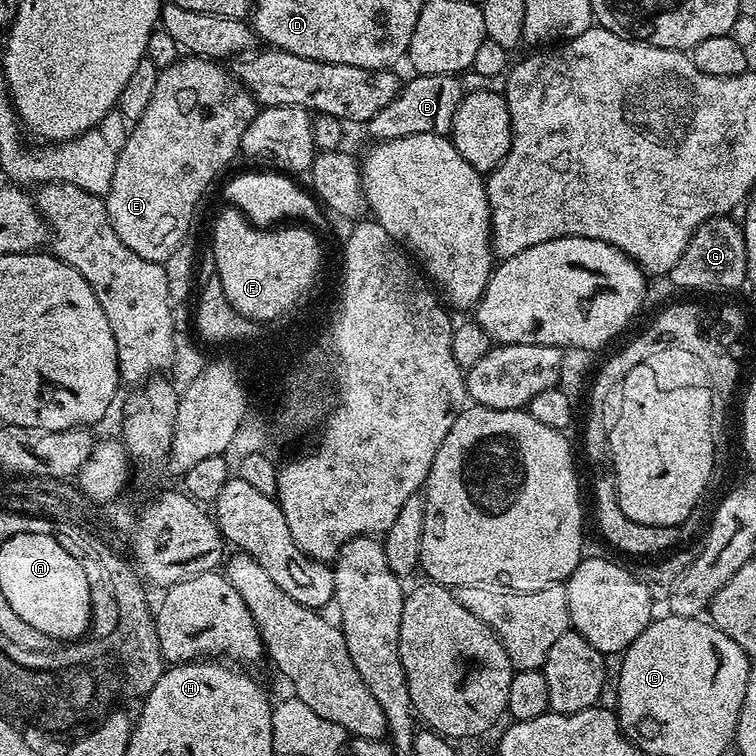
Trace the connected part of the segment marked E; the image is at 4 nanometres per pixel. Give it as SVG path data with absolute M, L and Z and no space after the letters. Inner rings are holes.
M185 55L173 62L169 68L160 69L158 82L154 85L154 94L150 97L150 103L146 105L146 110L142 110L142 118L131 125L126 138L126 146L116 154L114 178L110 182L110 190L106 194L108 217L114 226L114 231L118 234L118 238L122 238L122 242L126 242L126 246L130 246L130 250L134 250L134 254L140 255L141 258L157 262L166 261L180 244L185 243L187 236L184 235L187 234L188 227L192 224L192 215L196 212L196 203L203 198L204 191L215 182L216 175L232 159L237 159L242 134L246 134L246 126L250 126L250 122L256 117L258 111L256 100L244 89L244 85L232 75L231 71L224 67L223 63L215 60L205 60L202 56Z

